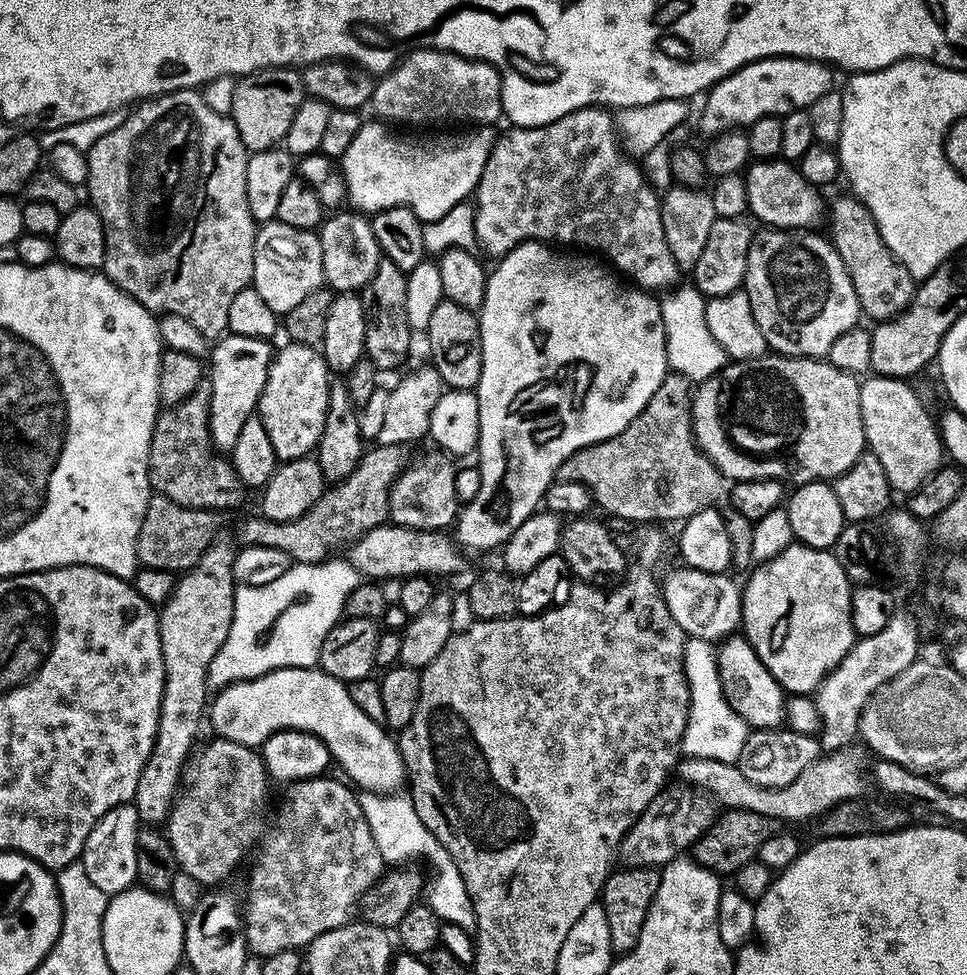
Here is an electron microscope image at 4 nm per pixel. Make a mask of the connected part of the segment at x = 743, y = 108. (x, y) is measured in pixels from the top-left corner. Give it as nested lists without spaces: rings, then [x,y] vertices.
[[[770,56],[755,60],[722,78],[703,97],[700,128],[705,137],[717,136],[729,128],[743,129],[763,116],[783,118],[791,112],[807,110],[822,94],[833,91],[833,69],[818,60],[802,60],[799,56]]]

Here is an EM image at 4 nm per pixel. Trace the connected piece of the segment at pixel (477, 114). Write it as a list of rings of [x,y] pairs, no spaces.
[[[422,48],[408,53],[399,64],[395,64],[390,71],[383,73],[376,80],[376,89],[372,95],[371,107],[376,108],[377,117],[396,124],[464,124],[460,126],[492,126],[496,119],[502,116],[502,86],[500,85],[500,72],[493,64],[487,64],[484,60],[468,60],[465,56],[457,56],[455,52],[437,52],[434,48]]]

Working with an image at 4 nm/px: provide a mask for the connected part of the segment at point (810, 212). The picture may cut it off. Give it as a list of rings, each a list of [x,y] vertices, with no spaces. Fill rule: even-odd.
[[[783,158],[756,160],[743,173],[748,195],[748,212],[769,228],[816,230],[826,216],[826,200],[819,196],[817,185],[802,178],[799,167]]]

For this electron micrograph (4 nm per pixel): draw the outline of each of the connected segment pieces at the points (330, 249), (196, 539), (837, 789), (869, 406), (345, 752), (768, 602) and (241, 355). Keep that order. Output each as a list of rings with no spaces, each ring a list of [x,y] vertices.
[[[356,210],[344,211],[329,215],[318,229],[322,242],[324,284],[336,294],[356,294],[366,286],[366,282],[370,282],[370,278],[374,278],[382,253],[378,238],[374,238],[371,219]]]
[[[156,494],[148,501],[146,514],[140,517],[140,533],[134,541],[134,556],[148,568],[183,574],[193,568],[217,539],[220,520],[207,508],[187,508],[170,498]]]
[[[829,751],[821,755],[790,786],[785,788],[760,788],[735,763],[727,764],[714,758],[692,757],[681,759],[678,765],[678,776],[683,783],[701,788],[710,793],[717,805],[725,809],[737,808],[738,810],[750,810],[759,816],[769,816],[771,820],[783,822],[783,820],[812,820],[824,815],[834,806],[838,806],[847,800],[858,800],[865,795],[864,776],[860,773],[860,764],[850,754],[851,751]]]
[[[869,375],[860,380],[862,426],[867,447],[882,462],[897,493],[911,494],[941,467],[946,453],[934,416],[924,409],[911,383],[894,376]]]
[[[319,667],[276,669],[256,680],[238,681],[221,688],[211,697],[210,720],[217,737],[230,742],[242,742],[248,748],[259,749],[264,741],[269,740],[275,732],[308,732],[321,740],[327,755],[340,763],[343,775],[357,789],[365,792],[396,794],[405,787],[406,773],[404,759],[400,753],[400,745],[392,740],[389,729],[381,721],[366,718],[358,706],[354,706],[354,698],[350,698],[348,684],[338,678],[331,677]]]
[[[793,542],[774,558],[757,563],[747,576],[748,581],[742,584],[742,635],[754,646],[758,658],[762,658],[762,666],[774,674],[785,693],[815,693],[858,639],[851,618],[854,584],[847,567],[831,551]]]
[[[225,334],[215,341],[210,352],[212,360],[212,397],[210,398],[210,434],[213,445],[217,449],[231,450],[234,442],[238,442],[238,434],[250,418],[257,411],[260,395],[266,386],[268,365],[272,363],[274,355],[273,345],[267,340],[258,338],[242,338]]]

